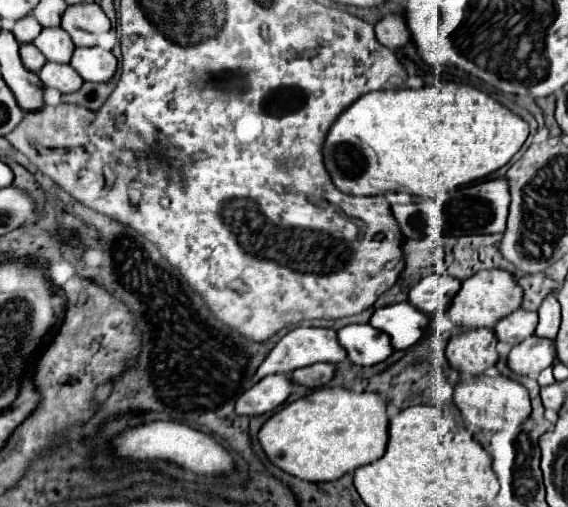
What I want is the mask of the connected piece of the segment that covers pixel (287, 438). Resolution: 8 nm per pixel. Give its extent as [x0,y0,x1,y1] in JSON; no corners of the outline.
[257,388,387,482]

